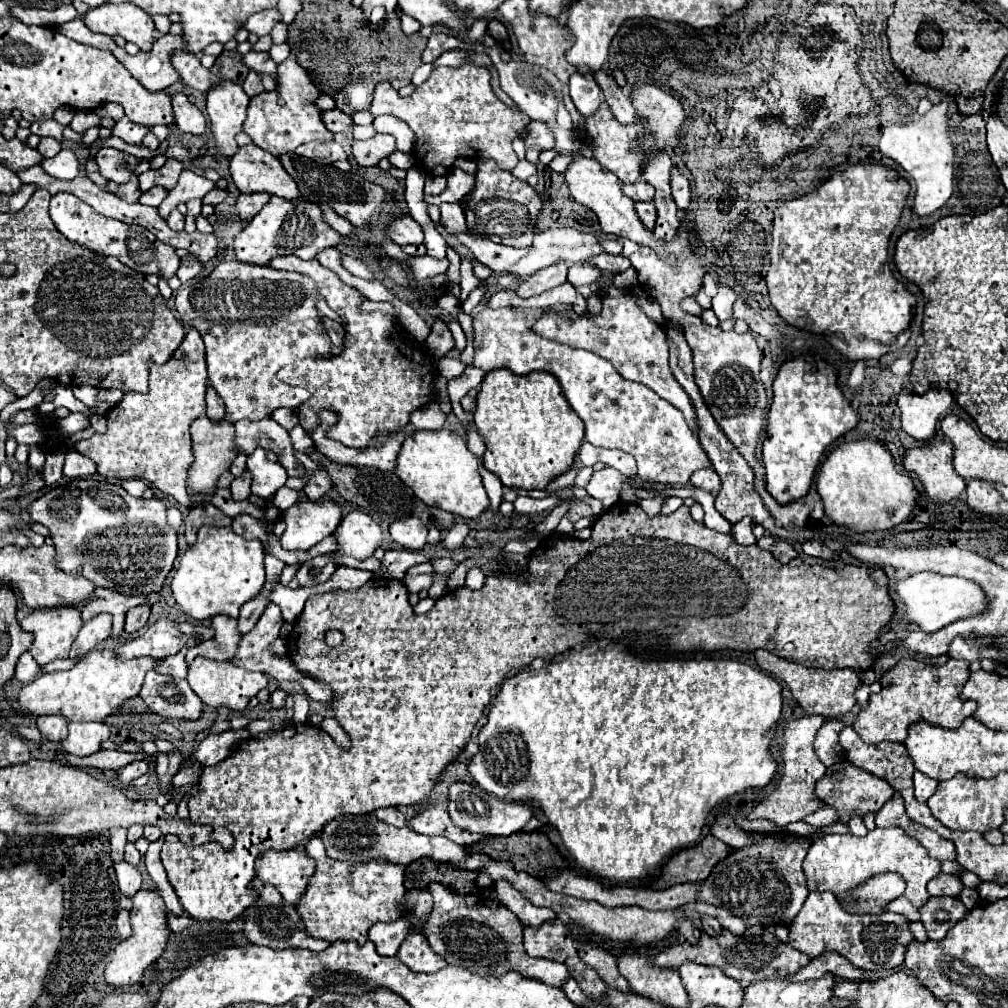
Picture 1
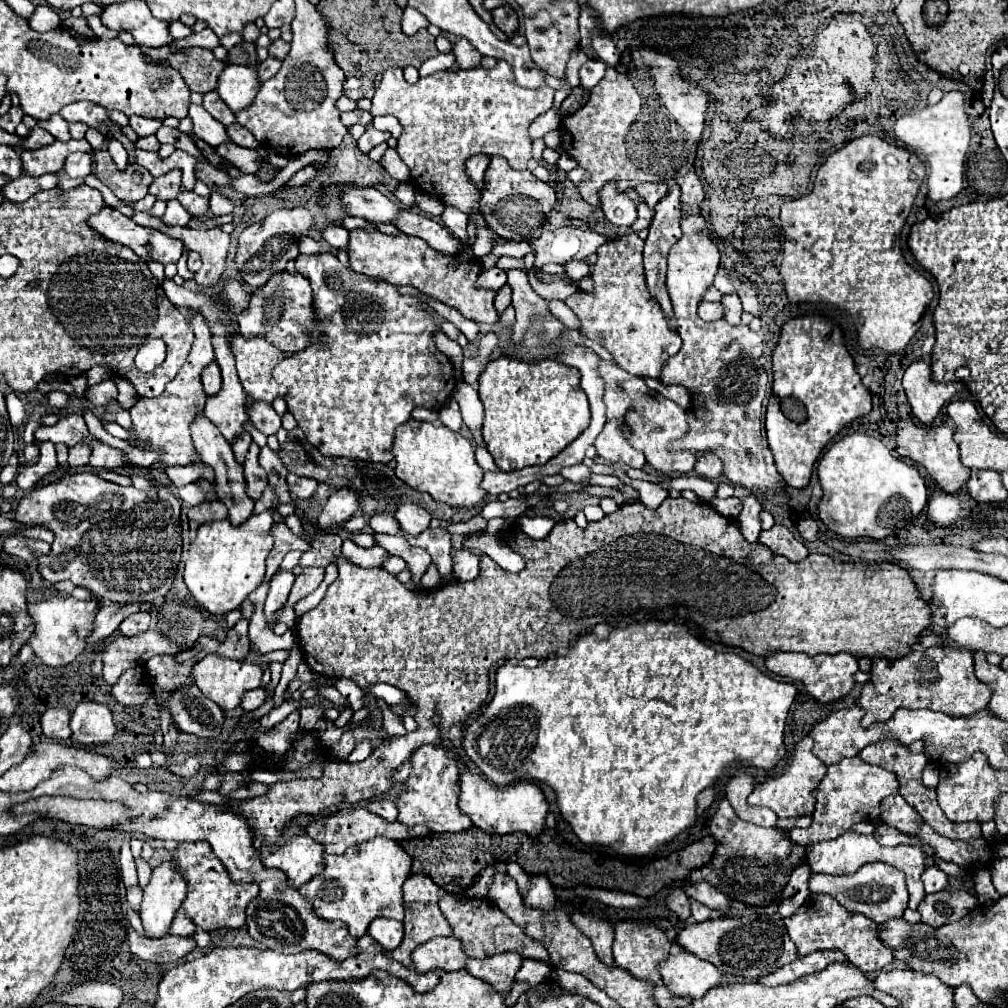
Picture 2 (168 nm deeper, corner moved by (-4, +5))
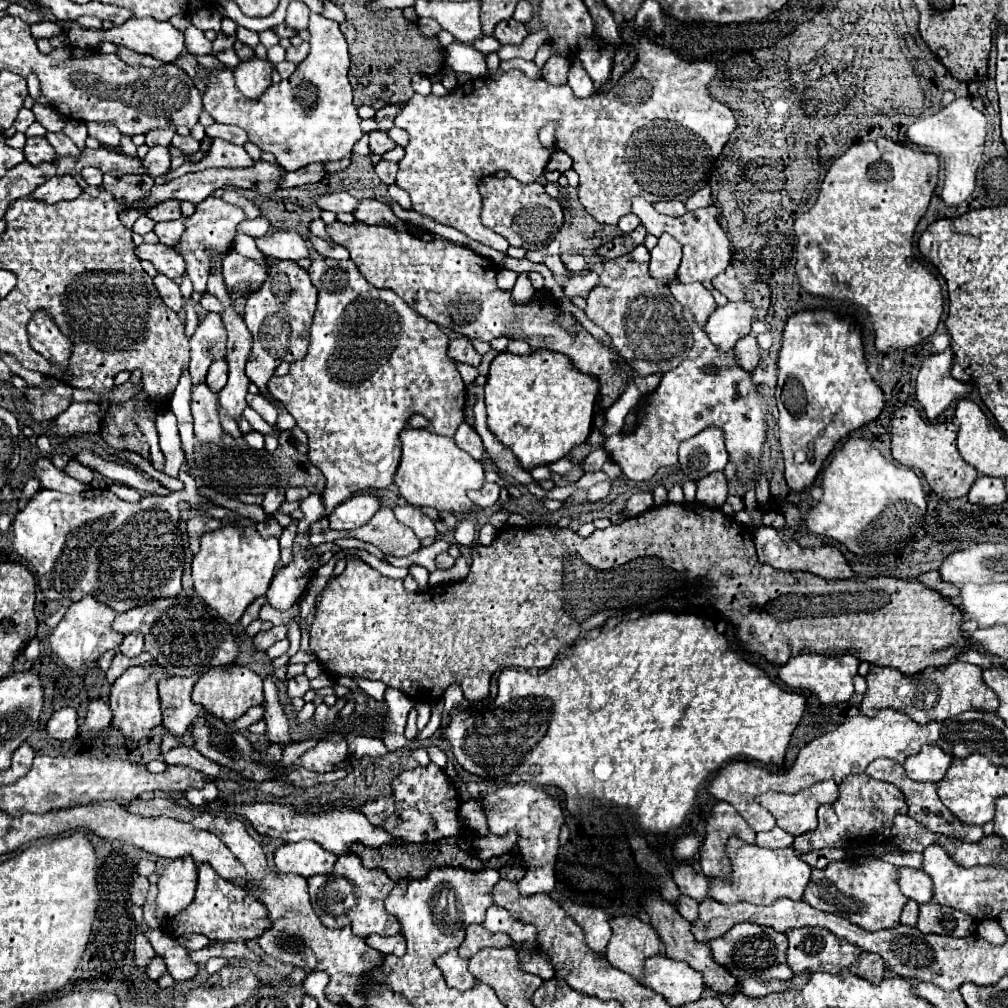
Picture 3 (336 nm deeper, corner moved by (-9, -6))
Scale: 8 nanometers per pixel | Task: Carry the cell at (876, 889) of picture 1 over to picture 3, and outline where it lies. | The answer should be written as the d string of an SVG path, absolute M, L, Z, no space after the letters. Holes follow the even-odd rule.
M858 856L850 860L830 862L824 870L812 870L812 878L802 896L812 908L832 912L848 918L864 930L896 928L908 898L898 886L898 866L884 862L876 856Z

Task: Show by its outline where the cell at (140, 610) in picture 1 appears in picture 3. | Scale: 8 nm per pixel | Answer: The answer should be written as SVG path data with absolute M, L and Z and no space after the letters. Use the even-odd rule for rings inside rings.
M132 632L124 636L124 642L118 648L124 656L138 656L144 650L144 634L142 632Z

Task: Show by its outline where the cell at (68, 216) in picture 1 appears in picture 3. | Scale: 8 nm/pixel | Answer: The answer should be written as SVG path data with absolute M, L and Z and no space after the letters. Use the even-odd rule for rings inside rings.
M142 242L142 244L134 246L134 252L140 256L140 260L152 262L154 268L160 274L164 274L172 280L180 278L186 270L186 262L184 262L182 254L178 254L174 248L170 248L166 244L160 244L160 242L158 244L146 244L146 242Z

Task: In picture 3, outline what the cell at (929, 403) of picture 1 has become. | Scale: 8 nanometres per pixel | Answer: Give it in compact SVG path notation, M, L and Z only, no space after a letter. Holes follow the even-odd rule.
M952 350L932 354L920 368L916 378L916 400L928 420L936 420L954 400L962 400L972 392L972 384L958 382L950 376Z

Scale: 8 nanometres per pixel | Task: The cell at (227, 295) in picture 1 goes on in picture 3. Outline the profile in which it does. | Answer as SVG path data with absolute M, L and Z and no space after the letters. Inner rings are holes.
M158 274L158 276L154 278L154 284L156 284L156 288L158 288L158 292L160 292L162 300L164 300L164 304L166 304L170 310L180 312L180 310L184 308L184 296L182 296L182 292L180 292L180 288L178 288L178 284L176 284L174 280L170 280L170 278Z

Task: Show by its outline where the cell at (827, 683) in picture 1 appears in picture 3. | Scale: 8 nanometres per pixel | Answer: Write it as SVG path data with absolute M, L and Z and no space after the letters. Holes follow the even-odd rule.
M798 654L778 670L778 678L790 688L802 688L814 692L822 704L838 704L846 702L854 694L852 678L858 672L858 664L860 664L858 658L854 658L852 654L842 654L838 658L820 654Z

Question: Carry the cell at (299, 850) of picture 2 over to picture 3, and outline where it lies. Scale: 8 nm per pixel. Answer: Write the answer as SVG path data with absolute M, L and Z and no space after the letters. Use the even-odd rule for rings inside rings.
M312 840L284 844L274 854L276 872L280 874L300 874L304 878L332 872L336 856L324 852L320 844L312 844Z

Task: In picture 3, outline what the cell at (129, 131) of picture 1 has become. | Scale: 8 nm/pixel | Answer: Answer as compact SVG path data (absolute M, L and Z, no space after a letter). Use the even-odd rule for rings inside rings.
M168 126L168 128L156 128L156 130L150 130L146 134L146 144L152 148L152 146L170 146L170 140L172 136L176 134L176 128Z

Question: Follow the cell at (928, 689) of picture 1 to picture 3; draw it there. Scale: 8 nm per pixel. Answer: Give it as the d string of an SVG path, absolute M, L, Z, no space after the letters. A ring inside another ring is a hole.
M952 662L946 668L926 668L914 676L900 674L896 668L888 666L872 666L866 682L868 690L862 700L862 714L876 716L882 708L892 708L898 712L904 712L918 724L926 722L942 722L946 718L958 716L966 710L982 710L982 712L996 712L998 710L998 698L988 686L980 680L982 668L976 664L966 662Z

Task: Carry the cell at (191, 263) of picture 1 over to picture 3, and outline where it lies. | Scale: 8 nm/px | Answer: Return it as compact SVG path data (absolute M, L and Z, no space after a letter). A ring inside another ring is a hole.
M222 188L213 191L213 195L210 198L206 198L204 202L200 202L196 206L196 212L194 216L186 218L184 224L186 224L186 232L180 240L180 244L176 246L176 250L184 256L186 260L186 274L190 276L192 284L194 284L194 290L196 292L204 292L206 290L206 282L208 282L208 272L210 272L210 258L206 254L206 248L212 248L212 250L230 250L232 246L232 240L234 240L234 234L236 234L236 224L242 222L246 216L244 212L238 208L238 206L232 206L232 204L226 204L220 197L224 190Z

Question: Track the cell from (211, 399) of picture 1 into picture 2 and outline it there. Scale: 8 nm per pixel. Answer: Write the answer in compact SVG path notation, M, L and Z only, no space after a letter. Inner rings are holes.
M211 361L207 369L203 369L201 377L203 377L203 389L207 395L215 395L221 389L221 369L215 361Z

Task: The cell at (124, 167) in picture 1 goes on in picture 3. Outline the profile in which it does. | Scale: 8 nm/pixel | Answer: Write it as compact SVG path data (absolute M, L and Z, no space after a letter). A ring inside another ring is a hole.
M162 146L150 148L148 154L142 158L142 170L144 170L144 174L148 174L152 178L164 176L170 170L168 148L162 148Z

